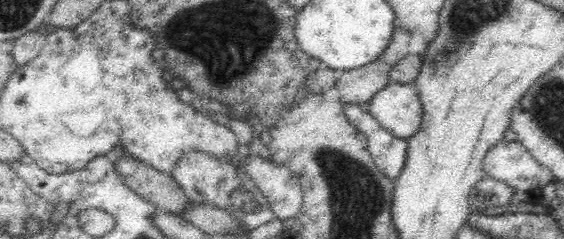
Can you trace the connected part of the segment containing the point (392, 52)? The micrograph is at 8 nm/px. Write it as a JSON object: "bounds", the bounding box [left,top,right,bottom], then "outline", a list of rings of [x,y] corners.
{"bounds":[335,25,410,106],"outline":[[[396,25],[390,44],[376,60],[360,68],[343,71],[335,84],[336,90],[340,92],[341,102],[366,106],[372,96],[388,84],[390,68],[409,53],[410,42],[410,32]]]}

